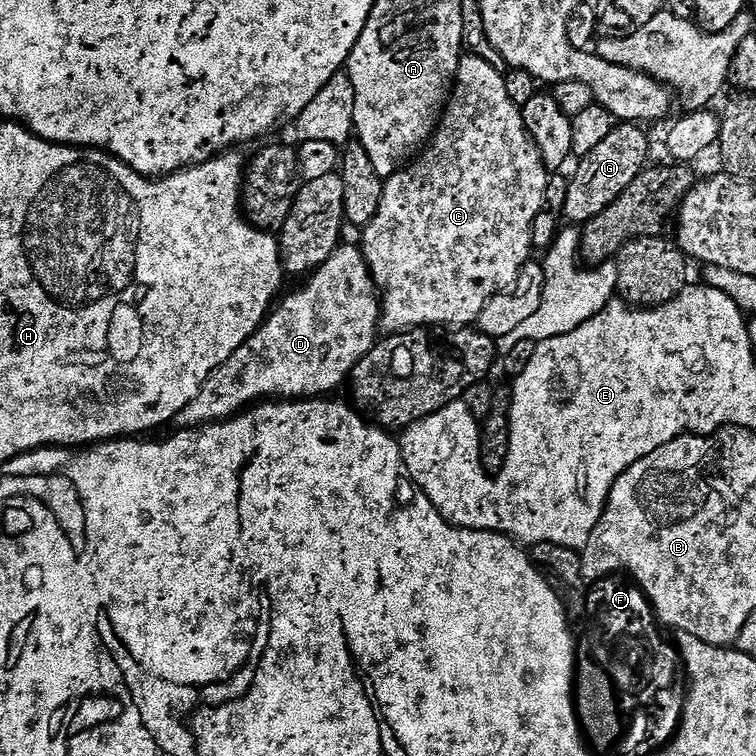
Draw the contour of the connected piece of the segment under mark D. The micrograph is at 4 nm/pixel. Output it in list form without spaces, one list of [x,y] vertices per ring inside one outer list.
[[[337,250],[333,252],[331,258],[327,260],[325,264],[321,264],[319,268],[315,269],[311,279],[312,278],[313,280],[310,281],[305,288],[300,288],[293,294],[292,300],[286,301],[280,309],[277,307],[275,311],[265,319],[264,323],[257,328],[256,333],[253,334],[250,339],[221,366],[221,368],[214,370],[214,374],[210,374],[210,378],[202,386],[202,390],[176,415],[175,423],[179,425],[181,429],[196,430],[205,424],[223,422],[237,415],[241,410],[263,401],[265,398],[320,398],[325,394],[335,393],[332,391],[334,391],[343,380],[345,383],[345,380],[351,377],[353,370],[356,369],[357,362],[377,343],[378,335],[376,336],[376,328],[378,332],[382,324],[382,306],[378,301],[376,288],[373,281],[370,279],[370,273],[365,265],[364,257],[359,251],[343,252],[343,250]]]

